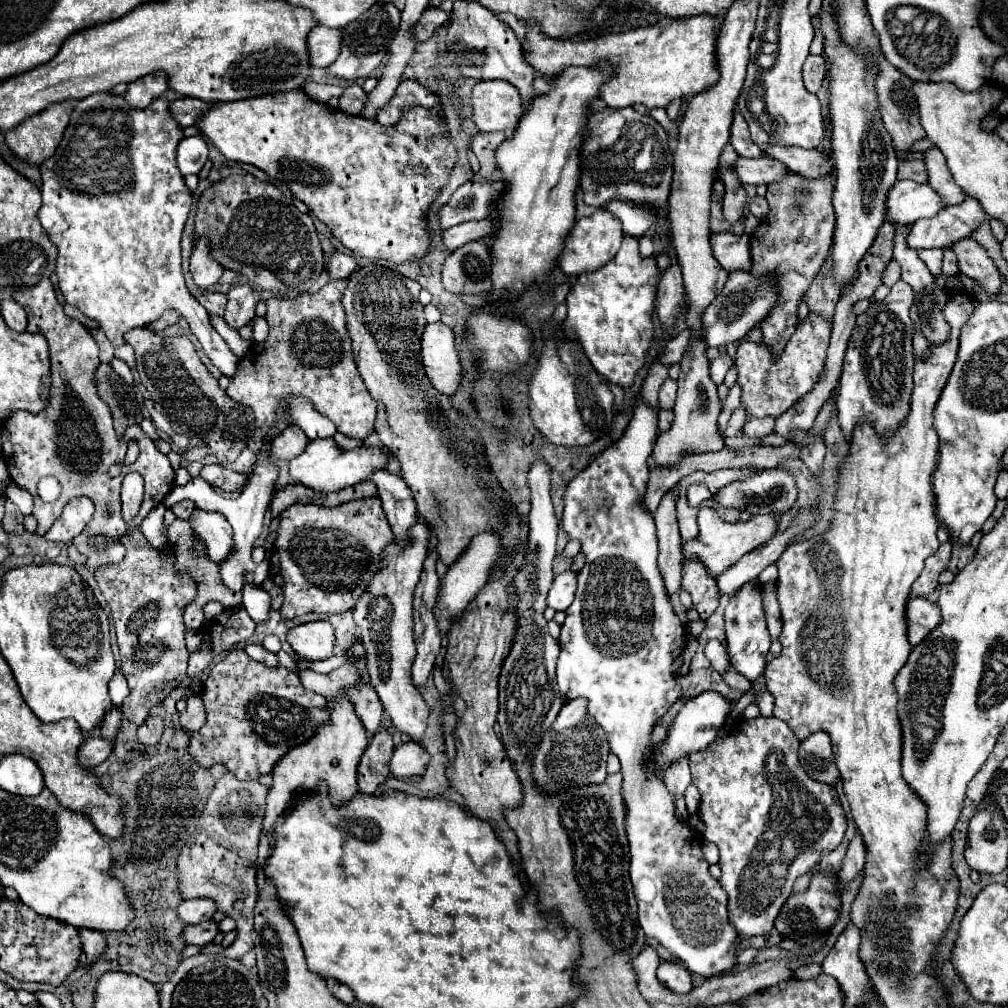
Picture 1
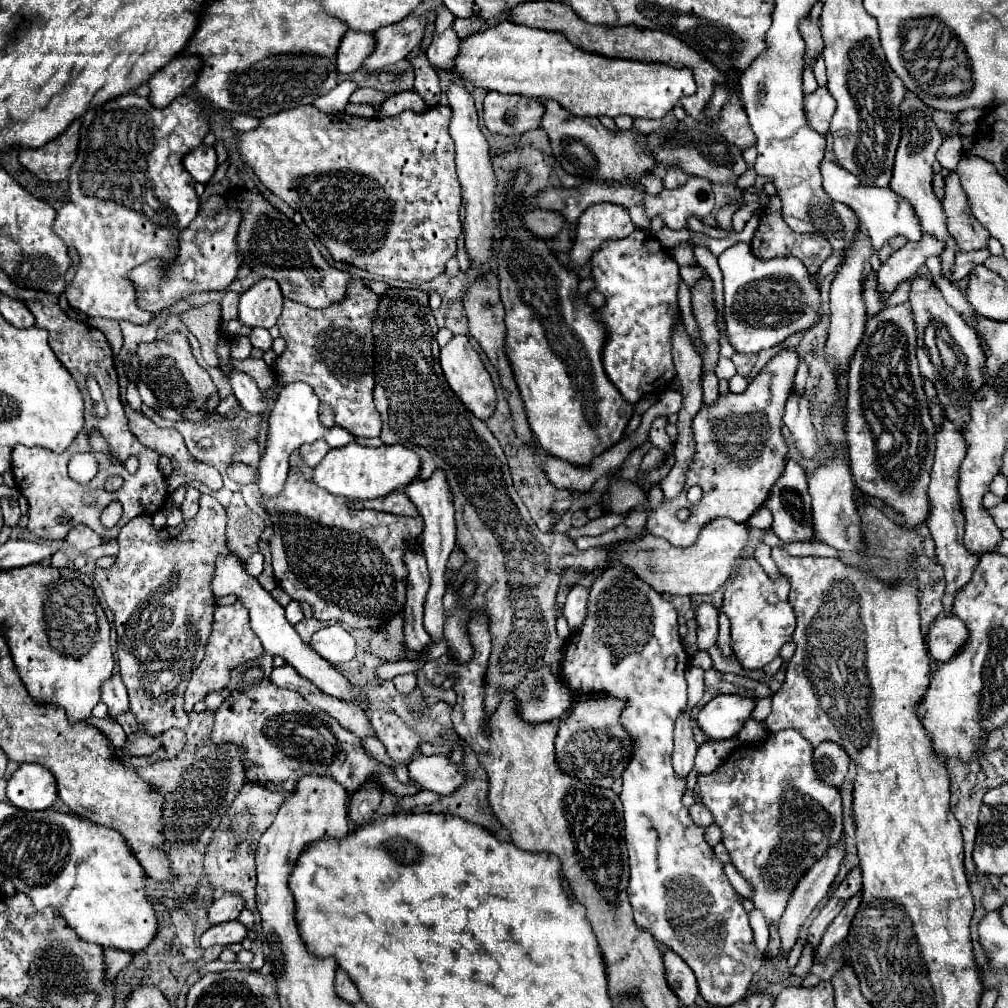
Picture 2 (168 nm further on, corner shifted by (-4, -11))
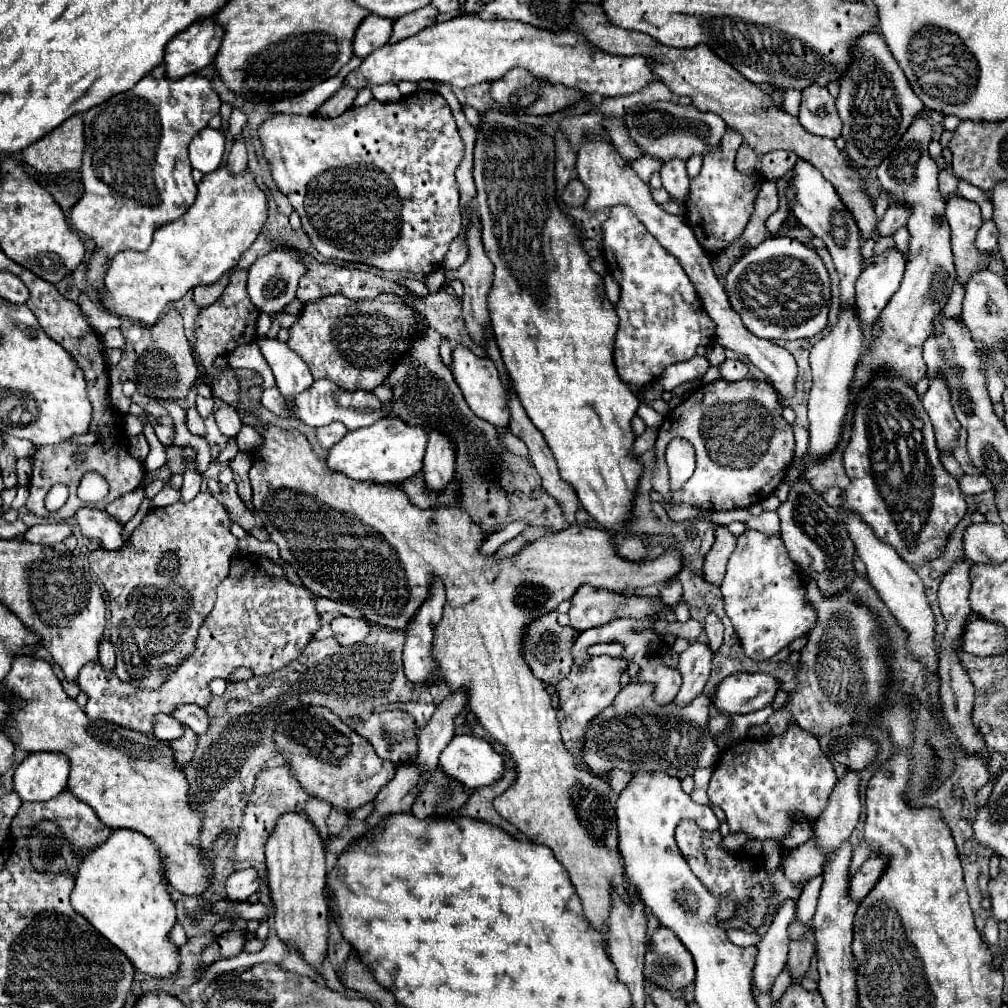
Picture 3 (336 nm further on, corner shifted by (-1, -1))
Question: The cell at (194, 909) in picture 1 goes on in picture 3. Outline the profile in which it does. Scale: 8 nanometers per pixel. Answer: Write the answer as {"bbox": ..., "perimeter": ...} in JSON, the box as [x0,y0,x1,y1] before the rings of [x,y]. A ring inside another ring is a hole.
{"bbox":[226,868,260,902],"perimeter":[[[252,868],[238,870],[226,882],[228,900],[246,902],[248,896],[252,896],[258,890],[258,886],[260,886],[260,878],[258,878],[258,872],[256,870],[252,870]]]}

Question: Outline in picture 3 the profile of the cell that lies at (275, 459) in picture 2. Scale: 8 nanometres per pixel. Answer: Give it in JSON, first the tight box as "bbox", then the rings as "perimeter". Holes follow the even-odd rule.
{"bbox":[258,336,314,400],"perimeter":[[[260,336],[258,346],[276,376],[278,390],[286,400],[292,400],[296,394],[308,390],[314,378],[306,362],[294,350],[290,350],[286,342],[280,342],[278,338]]]}

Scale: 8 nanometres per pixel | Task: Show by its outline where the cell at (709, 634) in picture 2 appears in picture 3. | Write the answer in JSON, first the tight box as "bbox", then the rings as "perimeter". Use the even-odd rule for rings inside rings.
{"bbox":[704,612,724,652],"perimeter":[[[710,612],[706,616],[704,630],[706,630],[706,636],[708,636],[708,646],[712,648],[712,652],[718,652],[720,646],[722,646],[722,640],[724,640],[724,626],[714,612]]]}

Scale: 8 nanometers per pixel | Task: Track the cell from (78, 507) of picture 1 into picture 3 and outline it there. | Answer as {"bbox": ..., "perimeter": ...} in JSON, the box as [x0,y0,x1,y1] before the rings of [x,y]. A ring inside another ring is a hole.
{"bbox":[76,508,128,550],"perimeter":[[[80,508],[76,512],[76,524],[80,532],[90,540],[100,540],[102,548],[120,550],[128,546],[128,538],[122,532],[122,524],[104,510]]]}

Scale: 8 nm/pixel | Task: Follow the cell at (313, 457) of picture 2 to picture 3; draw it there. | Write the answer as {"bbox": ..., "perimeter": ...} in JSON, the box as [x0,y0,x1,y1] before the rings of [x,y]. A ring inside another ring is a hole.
{"bbox":[316,422,348,448],"perimeter":[[[334,422],[334,424],[328,424],[328,426],[316,430],[316,438],[318,438],[318,442],[320,442],[324,448],[332,448],[332,446],[334,446],[336,442],[340,442],[346,434],[348,434],[348,428],[346,428],[342,422]]]}

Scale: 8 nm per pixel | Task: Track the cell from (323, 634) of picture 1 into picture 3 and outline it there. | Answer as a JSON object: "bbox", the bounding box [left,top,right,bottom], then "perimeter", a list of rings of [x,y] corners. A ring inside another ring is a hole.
{"bbox":[332,616,370,646],"perimeter":[[[338,616],[332,622],[332,630],[342,646],[362,642],[370,632],[370,622],[356,616]]]}

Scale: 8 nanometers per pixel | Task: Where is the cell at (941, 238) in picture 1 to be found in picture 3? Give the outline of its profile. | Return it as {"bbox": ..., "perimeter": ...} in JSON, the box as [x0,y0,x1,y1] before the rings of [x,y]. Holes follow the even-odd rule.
{"bbox":[856,250,904,326],"perimeter":[[[886,250],[874,256],[872,264],[856,280],[856,314],[862,326],[872,326],[892,294],[898,290],[904,274],[900,250]]]}

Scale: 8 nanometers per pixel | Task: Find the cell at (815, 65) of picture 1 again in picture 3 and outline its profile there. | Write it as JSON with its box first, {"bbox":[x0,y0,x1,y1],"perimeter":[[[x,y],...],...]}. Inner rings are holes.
{"bbox":[798,86,842,140],"perimeter":[[[810,86],[802,90],[802,104],[798,114],[800,124],[818,136],[836,140],[842,130],[840,116],[836,114],[836,100],[822,86]]]}

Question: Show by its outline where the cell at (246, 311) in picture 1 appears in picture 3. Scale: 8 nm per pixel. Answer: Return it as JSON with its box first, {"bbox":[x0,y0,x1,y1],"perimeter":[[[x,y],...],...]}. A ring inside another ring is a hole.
{"bbox":[248,248,306,314],"perimeter":[[[274,248],[266,256],[260,256],[248,270],[248,294],[256,308],[266,314],[276,314],[284,310],[294,298],[298,280],[306,274],[306,266],[302,258],[292,248]]]}

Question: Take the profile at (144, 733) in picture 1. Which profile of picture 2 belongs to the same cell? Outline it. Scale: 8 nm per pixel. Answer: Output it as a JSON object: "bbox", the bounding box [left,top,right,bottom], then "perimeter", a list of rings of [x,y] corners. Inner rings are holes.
{"bbox":[155,730,185,758],"perimeter":[[[167,730],[159,736],[161,748],[155,752],[155,758],[173,758],[177,752],[181,752],[185,744],[185,734],[183,730]]]}

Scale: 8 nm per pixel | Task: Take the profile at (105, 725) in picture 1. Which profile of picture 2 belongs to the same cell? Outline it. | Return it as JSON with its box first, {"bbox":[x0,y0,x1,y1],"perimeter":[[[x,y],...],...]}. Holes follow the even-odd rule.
{"bbox":[101,674,129,718],"perimeter":[[[115,674],[111,680],[107,680],[103,684],[101,700],[107,704],[111,718],[129,710],[129,696],[127,696],[127,690],[125,690],[125,684],[123,684],[121,676]]]}

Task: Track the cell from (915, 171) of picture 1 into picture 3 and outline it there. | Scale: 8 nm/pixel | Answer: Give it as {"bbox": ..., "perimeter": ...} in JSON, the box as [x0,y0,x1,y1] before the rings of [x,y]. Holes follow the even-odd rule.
{"bbox":[938,172,958,198],"perimeter":[[[940,172],[938,182],[940,182],[940,194],[942,194],[944,198],[948,198],[948,196],[956,194],[958,180],[956,180],[956,176],[954,176],[952,172]]]}

